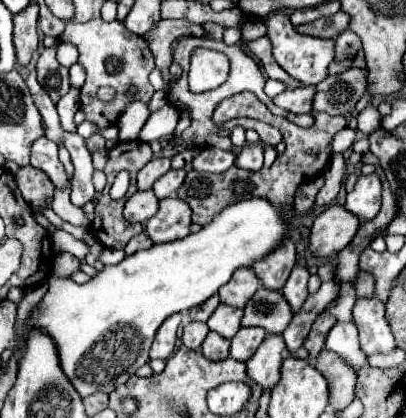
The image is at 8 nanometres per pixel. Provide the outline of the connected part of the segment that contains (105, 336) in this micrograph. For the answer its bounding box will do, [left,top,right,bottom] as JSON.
[25,197,289,397]

